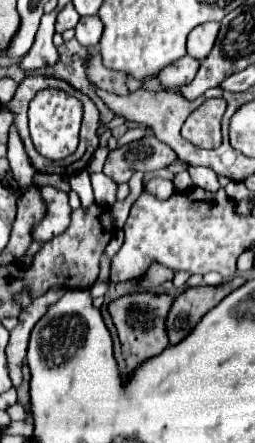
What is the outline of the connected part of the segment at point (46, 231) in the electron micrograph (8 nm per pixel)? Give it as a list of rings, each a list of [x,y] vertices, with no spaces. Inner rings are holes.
[[[40,187],[40,197],[46,203],[46,213],[40,223],[34,225],[32,237],[36,241],[50,241],[56,235],[60,235],[70,225],[70,205],[68,205],[68,193],[58,191],[54,187]]]

